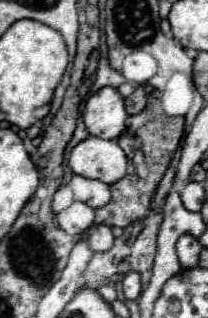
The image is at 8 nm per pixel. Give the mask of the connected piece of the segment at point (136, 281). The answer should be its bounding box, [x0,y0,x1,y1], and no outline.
[124,271,142,301]

